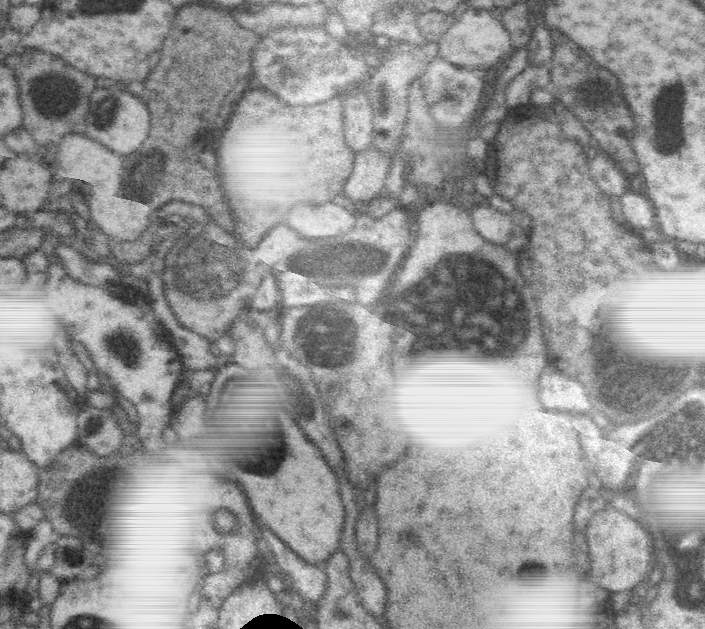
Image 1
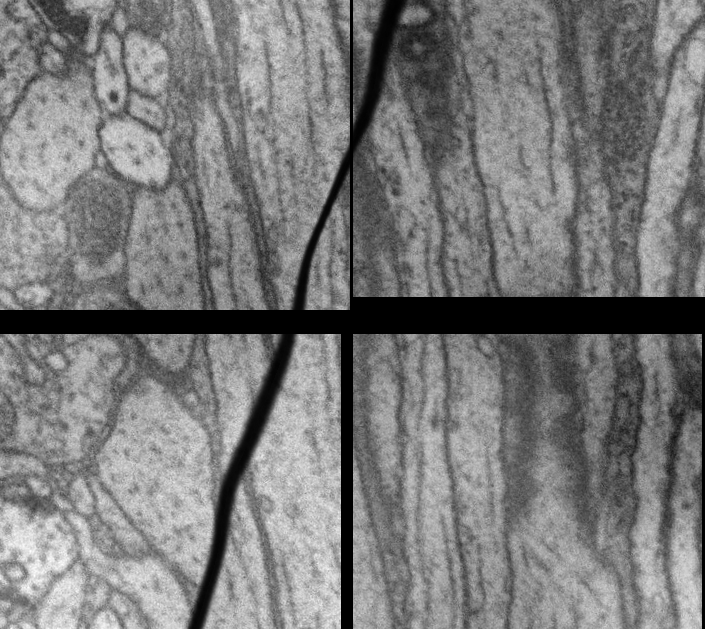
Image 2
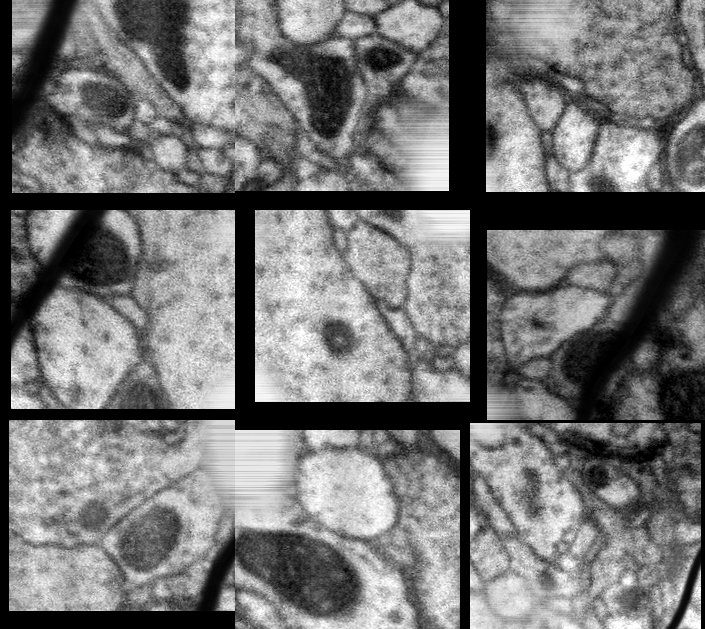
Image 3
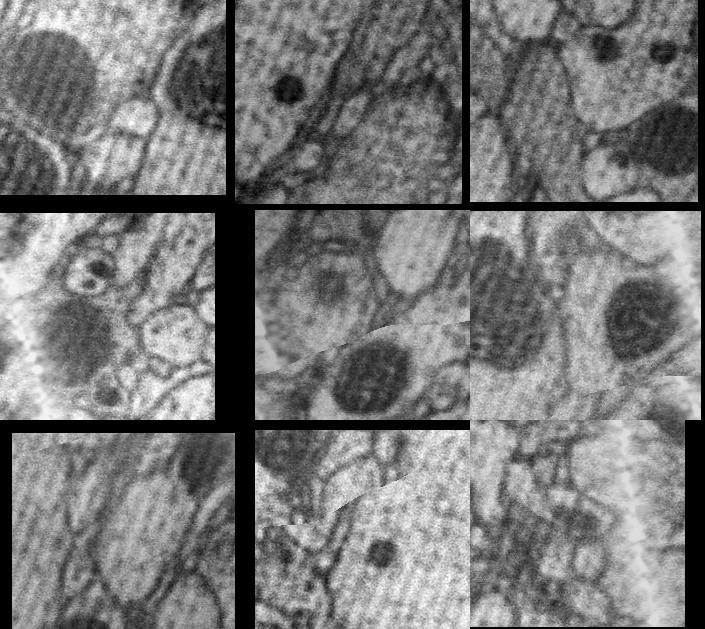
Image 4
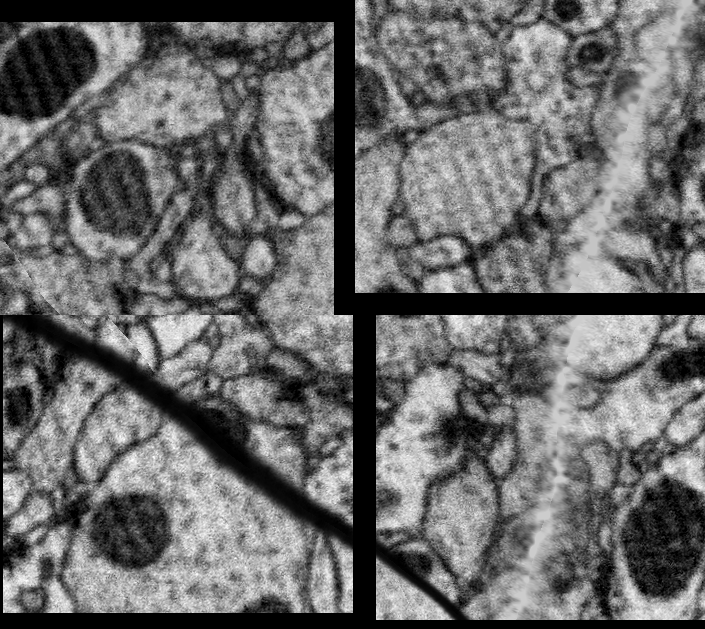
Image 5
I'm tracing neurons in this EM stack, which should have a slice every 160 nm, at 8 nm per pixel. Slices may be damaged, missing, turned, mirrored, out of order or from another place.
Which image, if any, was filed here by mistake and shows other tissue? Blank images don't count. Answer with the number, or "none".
2

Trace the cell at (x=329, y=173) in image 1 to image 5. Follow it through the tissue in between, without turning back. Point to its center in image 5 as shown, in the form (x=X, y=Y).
(x=469, y=177)

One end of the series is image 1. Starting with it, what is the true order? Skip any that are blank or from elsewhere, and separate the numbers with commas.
1, 4, 3, 5

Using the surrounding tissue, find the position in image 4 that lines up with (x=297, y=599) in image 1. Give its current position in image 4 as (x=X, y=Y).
(x=139, y=606)

